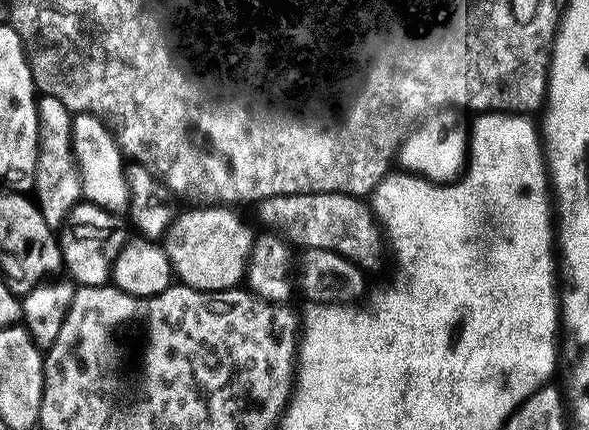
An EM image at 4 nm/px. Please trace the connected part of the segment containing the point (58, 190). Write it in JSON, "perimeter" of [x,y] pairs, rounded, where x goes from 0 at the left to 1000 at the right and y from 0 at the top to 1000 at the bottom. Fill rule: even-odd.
{"perimeter":[[[66,221],[65,237],[65,374],[58,398],[56,463],[65,477],[75,516],[93,535],[112,519],[112,502],[127,474],[141,463],[139,426],[132,402],[132,381],[126,374],[126,333],[122,330],[122,265],[102,237],[102,228]]]}

